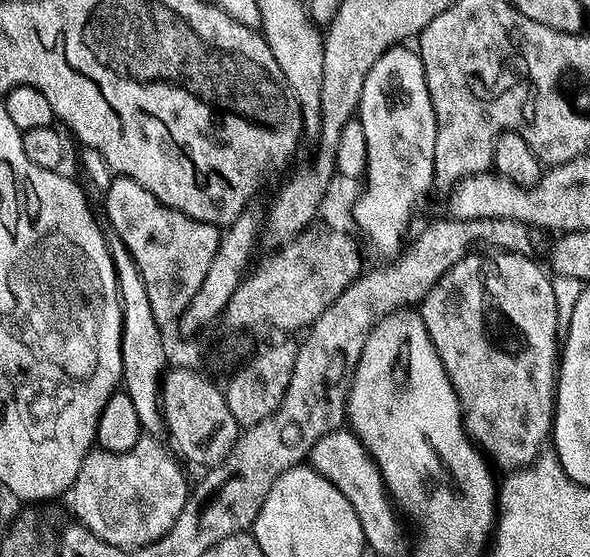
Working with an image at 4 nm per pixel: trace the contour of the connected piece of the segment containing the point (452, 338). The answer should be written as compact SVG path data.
M509 251L467 255L436 282L434 289L430 289L418 305L430 341L460 402L468 438L504 473L530 465L545 450L556 414L558 336L562 331L562 315L560 319L553 280L536 261Z

